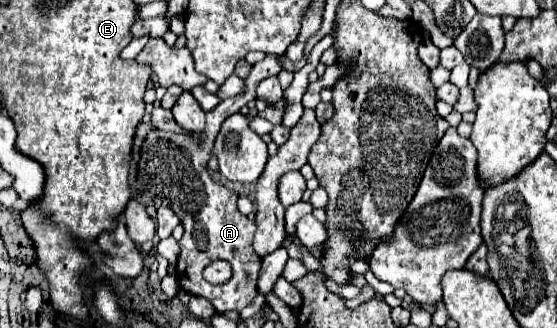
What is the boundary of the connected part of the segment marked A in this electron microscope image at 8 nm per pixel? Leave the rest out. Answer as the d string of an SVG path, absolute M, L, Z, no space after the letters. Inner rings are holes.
M269 54L261 62L257 62L251 70L251 74L245 80L245 88L239 96L223 100L213 110L207 112L207 126L203 132L195 134L175 134L167 130L153 128L143 146L141 146L141 160L137 166L137 182L135 190L141 196L143 204L169 206L185 226L185 238L179 240L181 254L177 260L177 282L179 286L195 296L207 298L217 312L229 312L229 310L243 310L251 298L257 292L257 272L261 258L255 254L252 242L255 234L255 222L251 222L247 216L243 216L237 210L237 194L233 190L227 190L225 186L219 186L207 168L207 160L213 150L215 136L219 134L221 124L225 118L237 114L243 106L247 106L251 100L255 100L255 90L261 80L269 76L277 76L281 66L279 54ZM213 260L227 260L233 268L233 276L229 282L221 286L213 286L203 280L203 268L211 264Z

